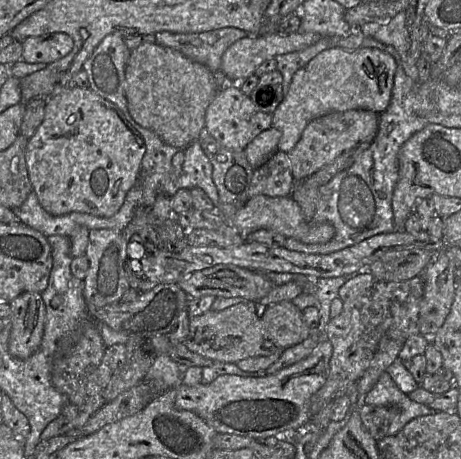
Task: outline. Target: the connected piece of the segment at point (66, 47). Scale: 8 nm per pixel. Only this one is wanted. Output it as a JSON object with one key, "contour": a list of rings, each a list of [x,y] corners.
{"contour":[[[62,32],[32,36],[23,42],[22,60],[27,63],[53,63],[67,56],[74,42],[70,35]]]}

